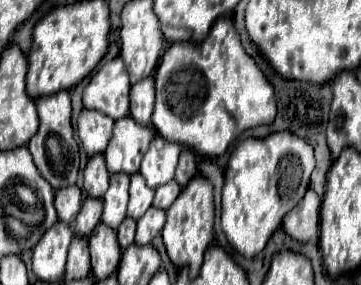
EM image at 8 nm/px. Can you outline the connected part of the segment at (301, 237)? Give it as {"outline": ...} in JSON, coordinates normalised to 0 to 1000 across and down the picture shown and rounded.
{"outline":[[[850,667],[845,695],[784,765],[784,807],[828,849],[861,849],[884,835],[884,723],[889,695]]]}

